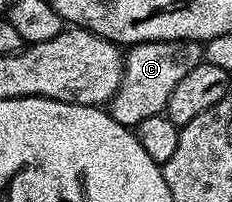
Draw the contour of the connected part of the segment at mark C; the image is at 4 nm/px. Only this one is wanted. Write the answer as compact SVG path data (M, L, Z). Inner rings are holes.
M190 40L137 42L129 45L124 54L124 75L118 84L118 92L114 92L111 102L107 103L108 113L112 115L114 120L118 120L118 124L129 128L142 124L142 120L147 120L149 116L158 116L165 113L174 88L178 88L178 84L182 84L182 80L186 80L186 76L190 76L190 72L194 72L196 65L202 61L204 61L203 45Z

